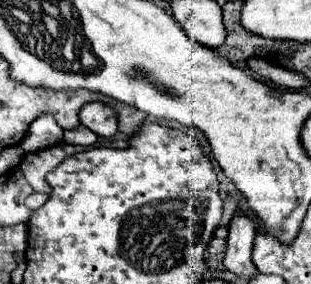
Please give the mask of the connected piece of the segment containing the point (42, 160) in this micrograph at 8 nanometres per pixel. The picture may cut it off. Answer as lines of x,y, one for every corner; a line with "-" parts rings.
68,143
54,145
54,147
48,147
48,149
40,151
40,153
28,155
28,157
20,163
20,167
22,167
22,171
24,171
26,181
32,185
34,191
38,191
38,193
48,193
46,173
52,171
56,165
60,165
66,157
70,157
70,155
87,149
88,147
68,145

